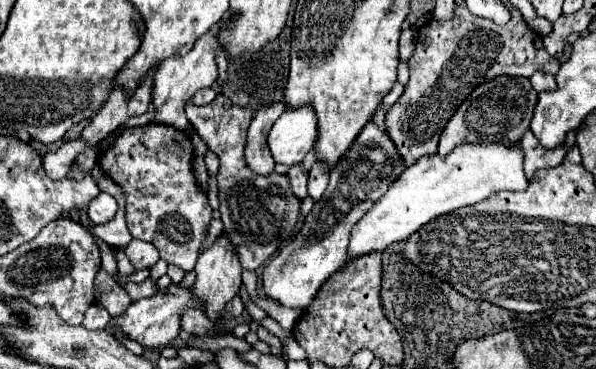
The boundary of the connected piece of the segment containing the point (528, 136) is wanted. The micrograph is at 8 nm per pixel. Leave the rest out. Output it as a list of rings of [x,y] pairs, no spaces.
[[[530,131],[524,133],[524,137],[518,143],[518,147],[524,153],[524,173],[526,173],[526,179],[532,181],[534,175],[536,175],[536,171],[560,165],[564,161],[566,151],[574,145],[574,141],[576,141],[576,131],[568,133],[568,141],[564,143],[564,147],[544,149],[544,147],[540,147],[540,143],[536,141],[536,137]]]

